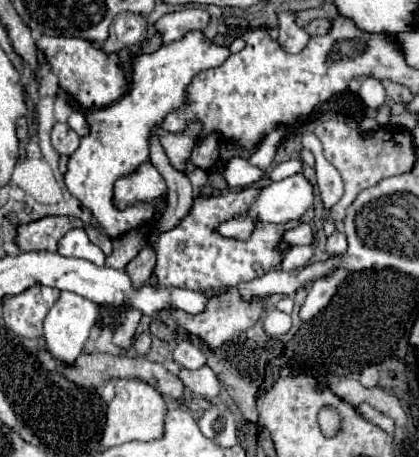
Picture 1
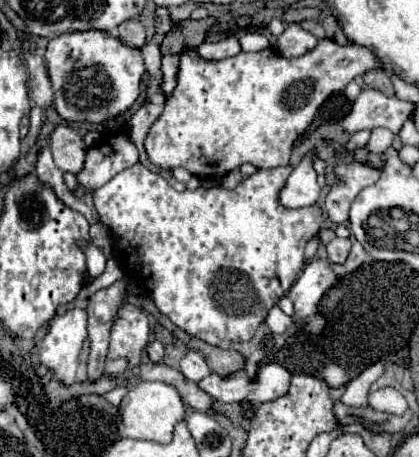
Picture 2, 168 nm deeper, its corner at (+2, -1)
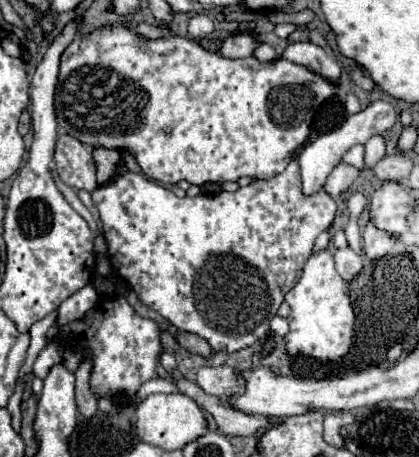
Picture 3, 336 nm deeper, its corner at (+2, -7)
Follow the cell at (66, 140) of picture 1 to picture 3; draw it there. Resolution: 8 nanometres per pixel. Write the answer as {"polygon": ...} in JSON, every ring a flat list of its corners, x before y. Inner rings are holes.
{"polygon":[[68,134,58,136,56,148,54,148,54,162,56,162,58,176,68,186,82,188,88,192,98,188,96,166,94,166,90,148,80,140]]}

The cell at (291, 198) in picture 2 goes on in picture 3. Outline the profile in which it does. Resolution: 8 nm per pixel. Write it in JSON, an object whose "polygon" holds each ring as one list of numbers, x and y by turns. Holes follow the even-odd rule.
{"polygon":[[374,100,364,110,348,116,340,128,336,128,328,134,322,134,320,138,316,138,316,142,306,144,304,150,298,154,300,156,300,174,302,174,304,196,312,196,318,190,322,190,328,174,340,164,340,158,344,152,348,152,354,144,366,144,376,134,384,134,386,130,390,130,396,124,396,118,398,118,398,112,394,110,394,106,390,102]]}

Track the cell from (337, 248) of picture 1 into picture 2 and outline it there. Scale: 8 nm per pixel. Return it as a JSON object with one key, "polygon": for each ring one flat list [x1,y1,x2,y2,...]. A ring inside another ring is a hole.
{"polygon":[[334,238,326,248,328,248,328,258,334,262,334,264,344,264,346,258,348,258,348,252,350,252,350,238]]}

